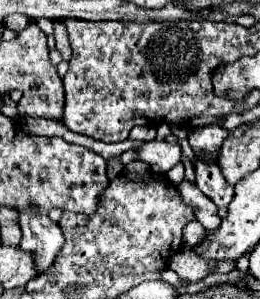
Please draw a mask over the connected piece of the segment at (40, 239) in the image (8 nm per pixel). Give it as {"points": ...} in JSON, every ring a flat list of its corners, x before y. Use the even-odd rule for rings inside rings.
{"points":[[20,211,20,229,20,247,24,247,26,253,32,253,38,273,48,271,64,245,64,235,58,223,54,223,48,215,32,215,30,211]]}

